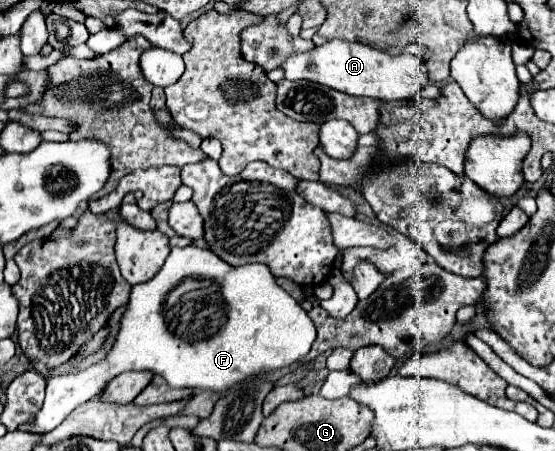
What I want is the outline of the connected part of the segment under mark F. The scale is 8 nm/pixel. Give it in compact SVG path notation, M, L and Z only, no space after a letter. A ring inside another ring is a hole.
M193 244L187 248L173 248L167 262L153 280L149 280L147 284L133 286L127 312L121 320L117 342L109 352L109 356L97 366L91 366L87 370L77 370L65 376L49 378L43 408L33 416L33 420L21 424L19 430L31 434L51 432L61 424L61 420L67 414L71 414L71 410L95 398L109 380L113 380L115 376L127 370L151 370L163 376L167 384L173 388L223 392L229 390L233 384L245 380L247 376L259 372L271 372L299 362L311 350L313 340L315 340L315 326L311 318L297 304L295 298L291 298L283 288L277 286L275 276L263 264L247 264L235 268L219 260L219 256L215 256L211 250L203 250ZM177 286L179 292L173 294Z

